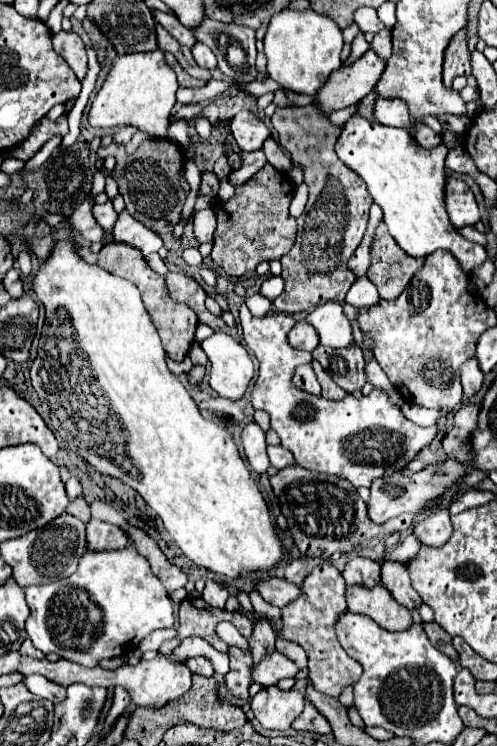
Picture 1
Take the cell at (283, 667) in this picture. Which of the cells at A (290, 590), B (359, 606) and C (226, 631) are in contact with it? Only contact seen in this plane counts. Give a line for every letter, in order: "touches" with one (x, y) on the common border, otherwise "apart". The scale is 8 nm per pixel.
A: apart
B: apart
C: apart

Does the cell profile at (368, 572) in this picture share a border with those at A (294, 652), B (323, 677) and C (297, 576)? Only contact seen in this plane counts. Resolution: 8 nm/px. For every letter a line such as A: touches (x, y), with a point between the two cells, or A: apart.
A: apart
B: touches (344, 579)
C: apart

